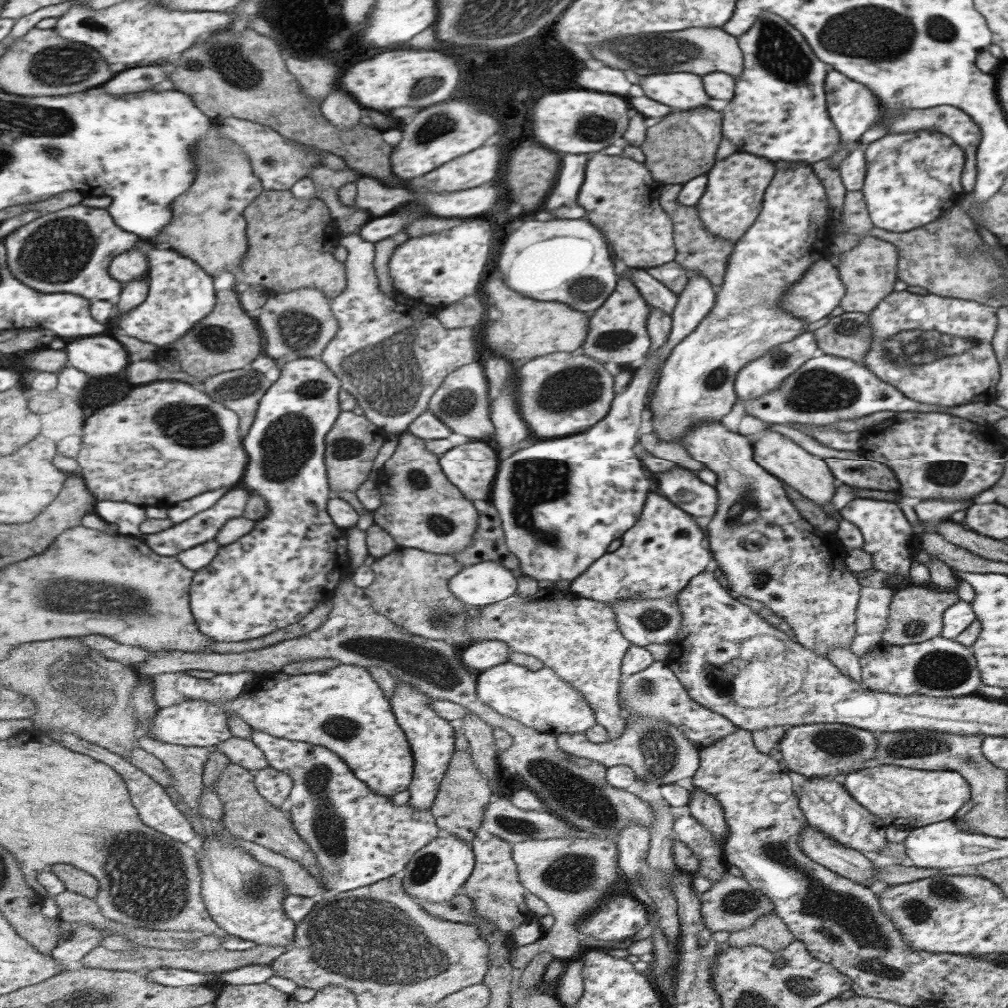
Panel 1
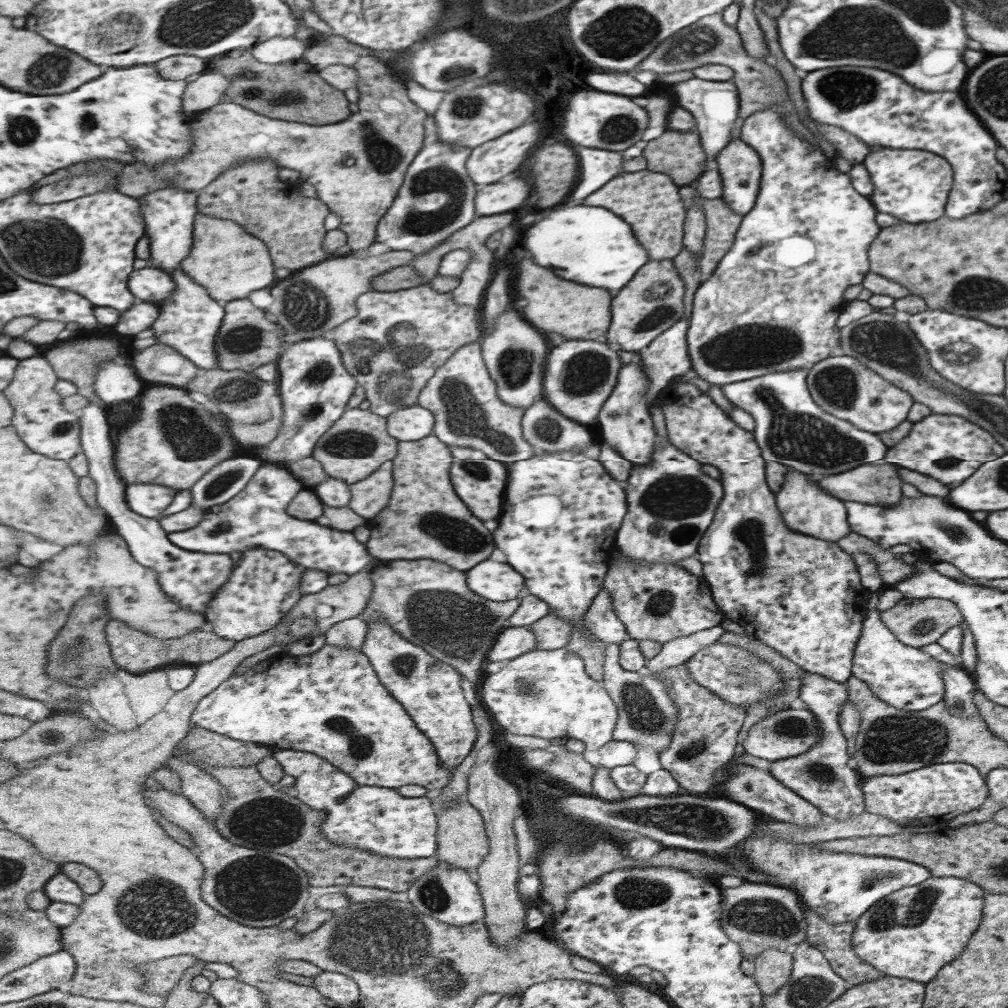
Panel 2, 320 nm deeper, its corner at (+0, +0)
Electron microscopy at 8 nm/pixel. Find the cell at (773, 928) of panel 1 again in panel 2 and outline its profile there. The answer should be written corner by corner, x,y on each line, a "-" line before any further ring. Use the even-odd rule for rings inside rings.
767,948
755,956
753,964
753,976
761,994
771,996
789,980
792,955
776,948

